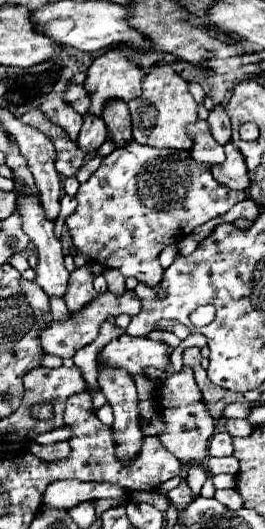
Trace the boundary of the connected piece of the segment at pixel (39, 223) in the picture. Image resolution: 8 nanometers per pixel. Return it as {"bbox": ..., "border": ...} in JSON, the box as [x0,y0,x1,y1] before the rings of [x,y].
{"bbox":[16,193,68,297],"border":[[[18,193],[18,205],[16,211],[22,219],[22,229],[24,233],[30,237],[30,241],[36,245],[38,251],[38,267],[36,267],[36,283],[44,289],[46,295],[58,295],[62,297],[66,291],[66,281],[68,281],[68,271],[62,263],[64,255],[62,255],[62,247],[60,247],[60,239],[54,235],[54,221],[50,221],[46,217],[46,211],[42,209],[42,203],[38,201],[38,193]]]}

